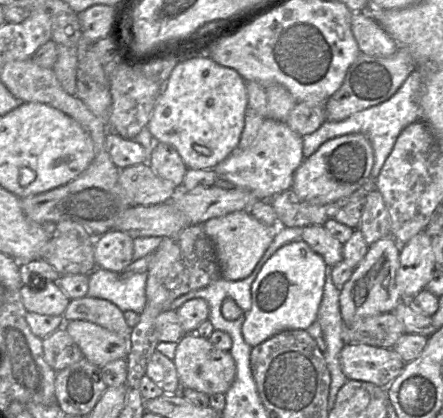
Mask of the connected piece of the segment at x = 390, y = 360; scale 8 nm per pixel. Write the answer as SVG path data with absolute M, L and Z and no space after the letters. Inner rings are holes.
M346 344L340 352L341 369L349 380L386 388L403 370L405 362L393 349L367 344Z

